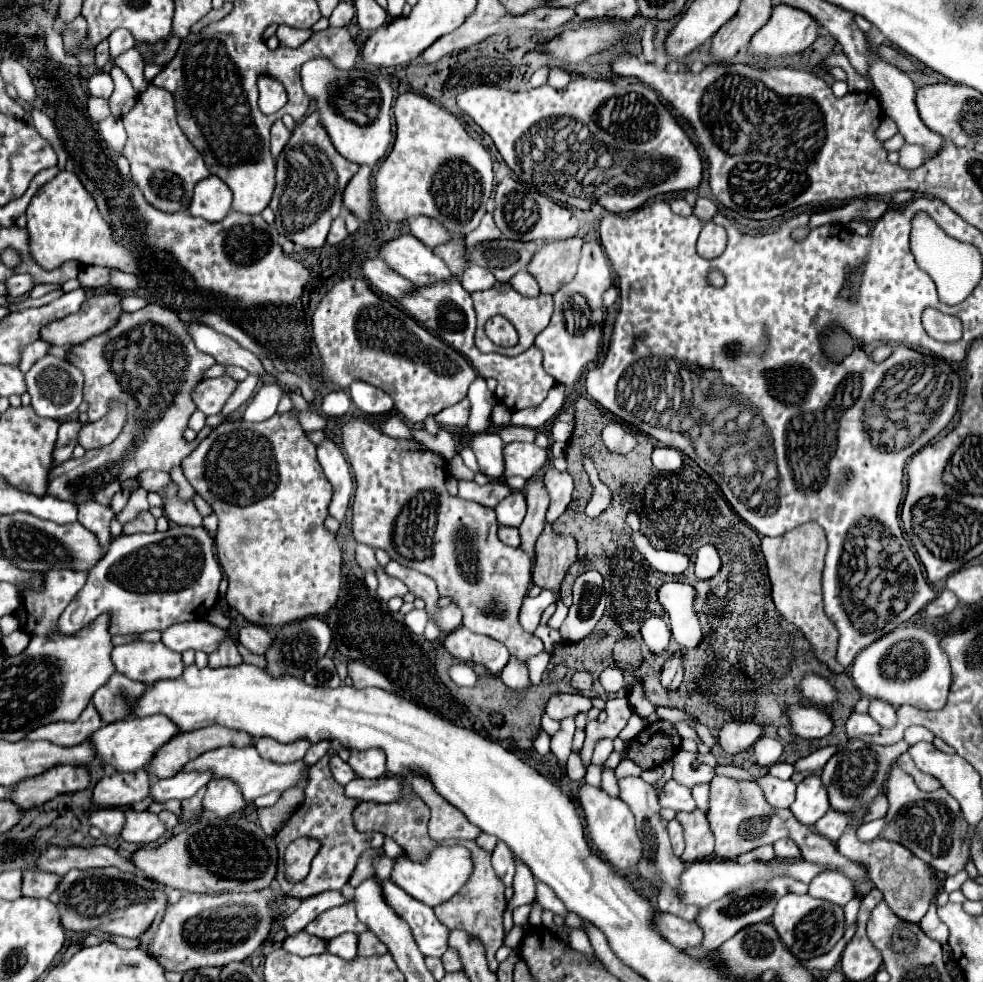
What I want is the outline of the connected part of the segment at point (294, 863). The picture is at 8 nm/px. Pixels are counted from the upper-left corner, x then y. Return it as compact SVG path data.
M297 838L289 844L285 852L285 876L291 882L299 882L309 872L309 860L319 850L319 842L313 838Z

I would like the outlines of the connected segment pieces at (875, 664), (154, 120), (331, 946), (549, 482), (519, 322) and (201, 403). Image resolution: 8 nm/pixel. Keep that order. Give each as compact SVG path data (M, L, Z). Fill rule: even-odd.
M897 626L893 632L869 644L851 664L853 682L867 698L879 698L899 708L903 704L921 710L941 710L947 704L951 686L949 658L941 650L941 638L919 626Z
M149 86L139 94L137 104L121 118L127 132L127 146L123 156L131 162L131 176L145 200L163 212L185 210L193 196L193 186L209 176L199 150L183 136L177 124L175 102L171 92Z
M345 934L337 936L333 940L327 940L327 952L337 954L345 960L351 960L357 956L357 936L355 934Z
M549 466L543 472L543 480L545 480L547 492L551 496L551 506L547 510L546 521L552 524L563 514L563 510L571 502L573 478L569 476L569 472L559 472L553 466Z
M495 282L493 288L483 290L483 292L473 292L473 304L475 304L475 312L477 312L477 330L475 330L475 344L481 352L497 352L497 354L505 354L505 356L517 356L521 352L525 352L529 346L533 346L533 340L537 338L539 332L543 332L543 328L547 328L551 316L553 316L553 298L549 294L539 294L537 298L527 298L521 296L509 282ZM501 314L505 316L517 330L519 334L519 342L511 348L501 348L495 346L483 332L483 324L495 316Z
M231 376L203 380L193 390L191 398L193 398L199 412L203 412L205 416L213 416L213 414L219 414L223 410L223 406L231 398L231 394L237 390L237 386L239 386L239 382L233 380Z

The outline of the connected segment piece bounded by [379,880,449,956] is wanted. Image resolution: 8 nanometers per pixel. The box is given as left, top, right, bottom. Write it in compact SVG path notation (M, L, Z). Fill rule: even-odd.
M381 880L379 884L383 888L385 902L409 924L419 950L425 956L441 956L447 950L449 928L437 920L429 906L413 900L407 892L401 892L401 888L397 888L391 880Z

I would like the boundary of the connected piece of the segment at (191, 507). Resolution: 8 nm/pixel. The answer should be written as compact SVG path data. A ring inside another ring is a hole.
M169 484L159 494L165 500L165 506L163 506L165 516L171 522L175 522L179 526L199 526L201 524L203 516L197 512L197 508L195 508L195 504L191 500L189 502L181 502L177 498L177 486L175 484Z

